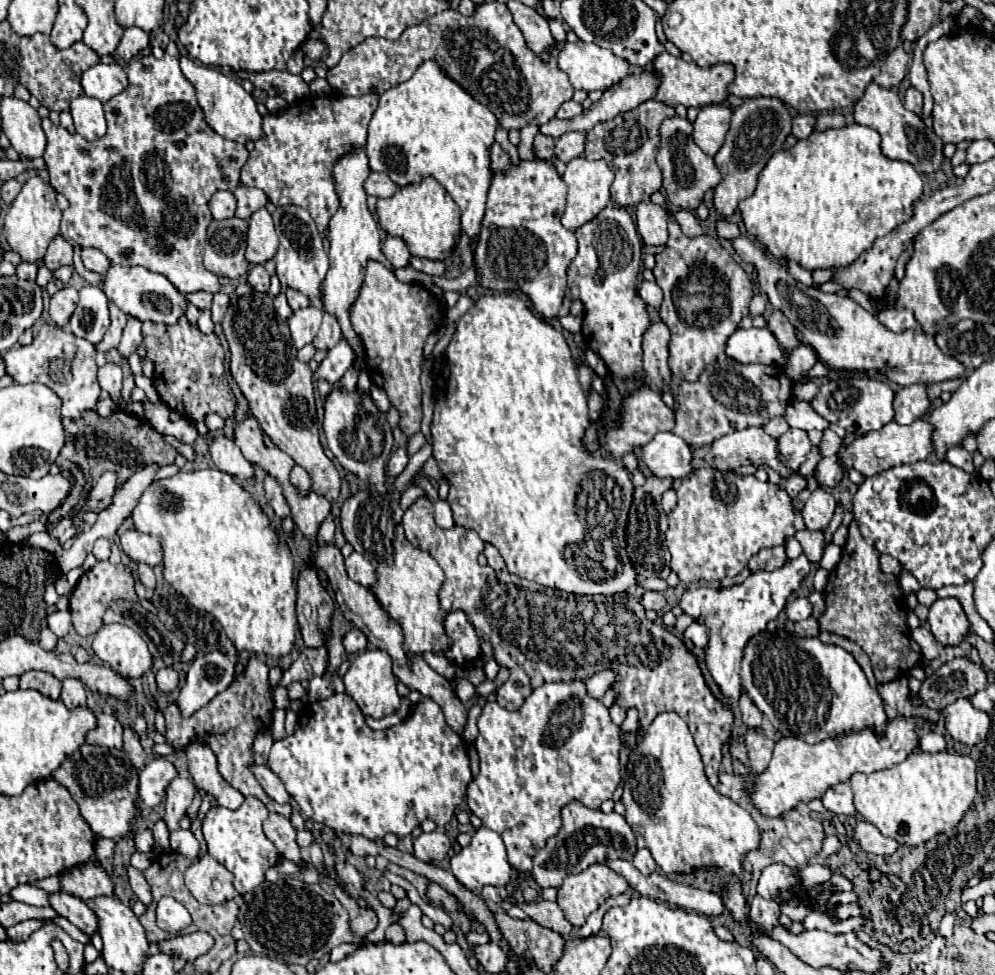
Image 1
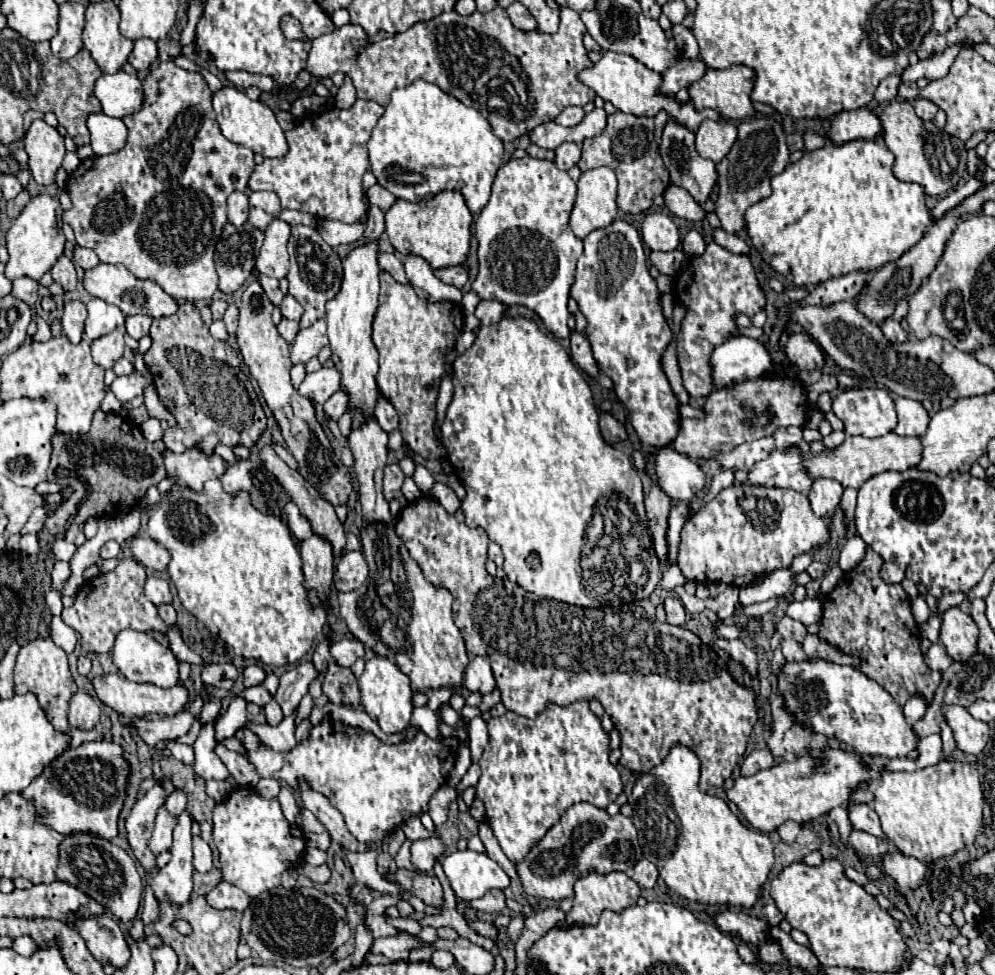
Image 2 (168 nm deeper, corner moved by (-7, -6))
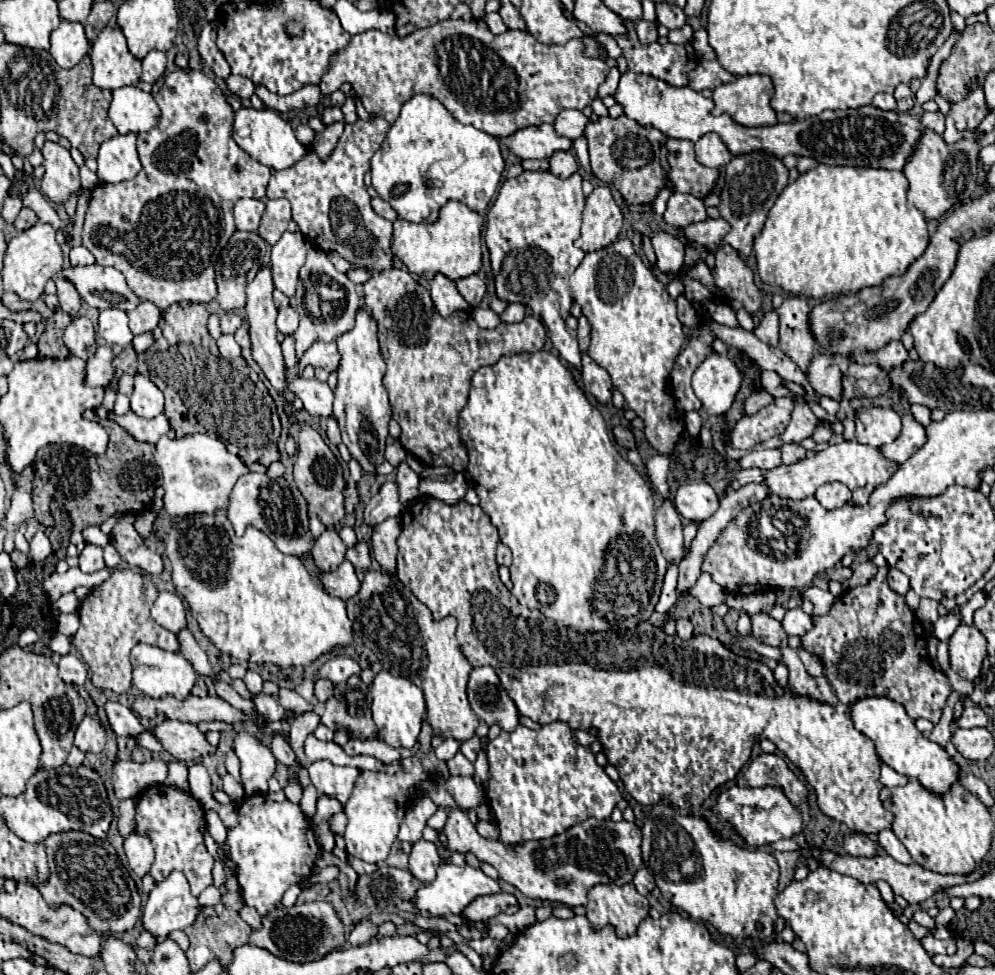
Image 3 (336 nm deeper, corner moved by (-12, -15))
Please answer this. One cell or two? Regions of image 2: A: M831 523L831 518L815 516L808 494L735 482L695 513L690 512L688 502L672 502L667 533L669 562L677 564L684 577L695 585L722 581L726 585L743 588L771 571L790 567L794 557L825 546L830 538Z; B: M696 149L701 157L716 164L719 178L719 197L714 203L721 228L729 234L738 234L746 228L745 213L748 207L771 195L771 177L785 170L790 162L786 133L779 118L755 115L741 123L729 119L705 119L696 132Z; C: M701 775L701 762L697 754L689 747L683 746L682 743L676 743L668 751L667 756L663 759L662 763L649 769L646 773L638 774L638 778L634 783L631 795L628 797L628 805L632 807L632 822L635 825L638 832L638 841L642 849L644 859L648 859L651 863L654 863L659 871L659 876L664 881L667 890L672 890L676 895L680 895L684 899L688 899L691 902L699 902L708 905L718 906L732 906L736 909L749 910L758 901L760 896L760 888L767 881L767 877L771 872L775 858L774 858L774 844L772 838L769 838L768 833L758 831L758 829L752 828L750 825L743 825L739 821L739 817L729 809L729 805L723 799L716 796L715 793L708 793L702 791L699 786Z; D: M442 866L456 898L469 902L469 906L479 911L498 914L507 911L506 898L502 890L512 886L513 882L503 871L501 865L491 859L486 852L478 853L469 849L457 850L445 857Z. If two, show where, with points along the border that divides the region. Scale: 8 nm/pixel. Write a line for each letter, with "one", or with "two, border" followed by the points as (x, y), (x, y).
A: two, border (691, 513), (682, 524), (679, 532), (675, 562)
B: two, border (737, 125), (736, 138), (732, 146), (717, 164)
C: one
D: two, border (501, 890), (491, 888), (469, 902)

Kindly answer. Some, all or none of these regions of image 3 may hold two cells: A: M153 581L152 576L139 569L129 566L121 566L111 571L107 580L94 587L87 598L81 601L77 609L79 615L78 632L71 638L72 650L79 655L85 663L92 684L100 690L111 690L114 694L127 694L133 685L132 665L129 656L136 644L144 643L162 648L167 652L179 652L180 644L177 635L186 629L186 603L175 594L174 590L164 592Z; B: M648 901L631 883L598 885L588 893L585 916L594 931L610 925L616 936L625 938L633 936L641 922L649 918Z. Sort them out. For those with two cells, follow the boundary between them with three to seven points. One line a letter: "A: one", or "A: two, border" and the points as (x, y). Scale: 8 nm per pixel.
A: two, border (160, 589), (150, 608), (150, 615), (160, 625), (177, 634)
B: one

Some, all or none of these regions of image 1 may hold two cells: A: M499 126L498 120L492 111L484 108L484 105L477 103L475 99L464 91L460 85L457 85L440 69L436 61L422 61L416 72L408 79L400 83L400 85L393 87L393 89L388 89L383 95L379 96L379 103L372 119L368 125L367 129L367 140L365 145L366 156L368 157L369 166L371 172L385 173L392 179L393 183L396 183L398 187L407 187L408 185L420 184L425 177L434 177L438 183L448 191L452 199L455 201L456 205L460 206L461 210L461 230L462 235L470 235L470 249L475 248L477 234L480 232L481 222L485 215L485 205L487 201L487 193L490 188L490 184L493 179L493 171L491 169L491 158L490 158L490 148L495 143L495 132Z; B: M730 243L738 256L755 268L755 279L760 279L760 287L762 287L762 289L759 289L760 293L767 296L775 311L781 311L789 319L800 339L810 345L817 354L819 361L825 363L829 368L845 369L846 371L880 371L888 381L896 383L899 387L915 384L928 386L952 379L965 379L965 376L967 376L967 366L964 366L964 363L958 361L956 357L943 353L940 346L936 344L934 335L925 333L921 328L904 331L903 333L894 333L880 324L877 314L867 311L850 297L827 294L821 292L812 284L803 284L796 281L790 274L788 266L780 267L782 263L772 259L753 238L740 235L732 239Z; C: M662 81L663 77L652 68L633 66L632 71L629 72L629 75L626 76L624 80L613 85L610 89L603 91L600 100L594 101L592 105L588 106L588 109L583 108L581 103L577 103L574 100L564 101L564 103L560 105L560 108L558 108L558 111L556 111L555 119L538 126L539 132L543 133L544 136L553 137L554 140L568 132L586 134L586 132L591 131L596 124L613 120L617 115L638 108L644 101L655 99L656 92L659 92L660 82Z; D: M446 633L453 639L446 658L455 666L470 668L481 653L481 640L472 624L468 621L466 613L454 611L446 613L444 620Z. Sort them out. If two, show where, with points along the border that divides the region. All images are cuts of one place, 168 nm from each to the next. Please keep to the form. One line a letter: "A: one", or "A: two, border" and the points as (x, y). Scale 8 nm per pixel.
A: one
B: one
C: two, border (583, 108), (578, 114), (570, 118), (555, 118)
D: one

